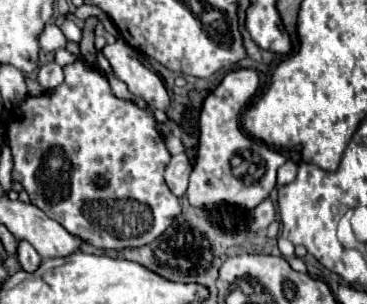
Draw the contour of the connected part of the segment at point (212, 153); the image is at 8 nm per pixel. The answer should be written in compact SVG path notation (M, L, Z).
M237 69L227 73L217 89L205 99L199 117L199 155L187 189L191 205L199 209L211 209L219 203L235 203L245 209L255 209L275 189L277 169L287 159L241 129L241 111L251 101L257 87L257 71Z

